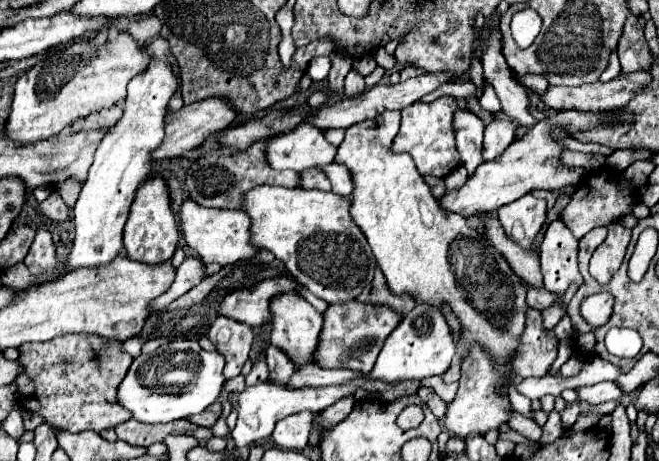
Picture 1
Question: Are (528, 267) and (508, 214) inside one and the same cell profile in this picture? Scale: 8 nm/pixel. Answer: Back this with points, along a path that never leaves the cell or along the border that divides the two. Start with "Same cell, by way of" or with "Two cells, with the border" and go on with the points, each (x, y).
Two cells, with the border (495, 215), (503, 226), (505, 235), (511, 241), (520, 245), (520, 248), (524, 250), (531, 248)

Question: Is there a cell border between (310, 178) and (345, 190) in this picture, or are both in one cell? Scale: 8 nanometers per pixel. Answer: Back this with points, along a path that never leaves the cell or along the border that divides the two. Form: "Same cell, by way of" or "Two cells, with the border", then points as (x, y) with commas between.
Two cells, with the border (319, 168), (329, 178), (332, 187), (331, 192)

